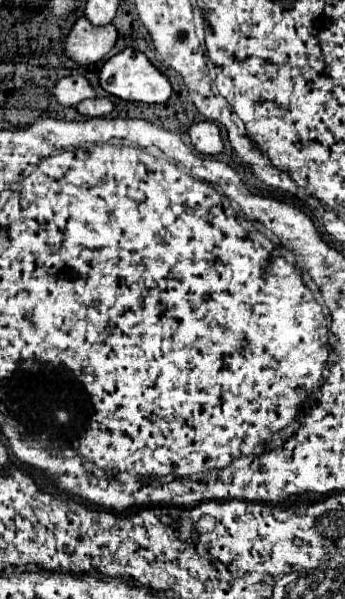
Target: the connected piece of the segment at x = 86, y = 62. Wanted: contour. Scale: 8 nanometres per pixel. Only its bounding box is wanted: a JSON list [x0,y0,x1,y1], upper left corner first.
[63,18,117,66]

